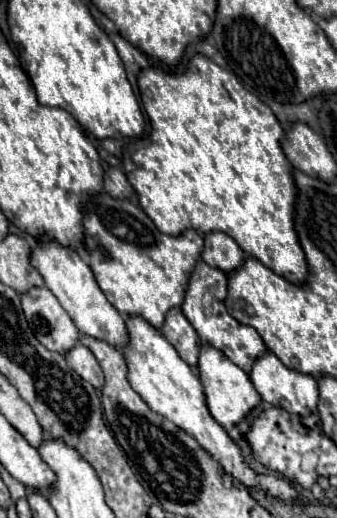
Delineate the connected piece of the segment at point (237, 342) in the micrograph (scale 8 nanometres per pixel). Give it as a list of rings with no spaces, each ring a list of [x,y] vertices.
[[[198,260],[198,264],[194,266],[188,278],[182,312],[188,318],[188,322],[194,326],[194,330],[198,332],[202,344],[212,344],[214,348],[222,350],[244,372],[250,372],[252,362],[266,350],[266,344],[262,342],[260,334],[252,326],[242,326],[226,312],[224,296],[226,296],[226,274]]]

